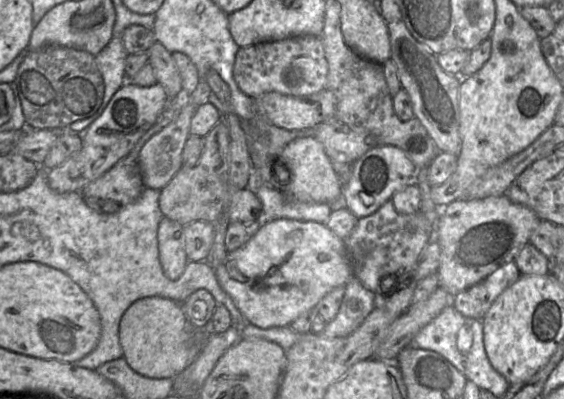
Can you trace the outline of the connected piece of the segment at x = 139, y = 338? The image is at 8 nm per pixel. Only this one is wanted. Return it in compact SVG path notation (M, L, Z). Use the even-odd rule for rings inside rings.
M151 296L133 302L121 317L119 341L123 357L137 373L148 378L174 378L190 366L205 345L205 326L195 328L181 304L163 297Z

